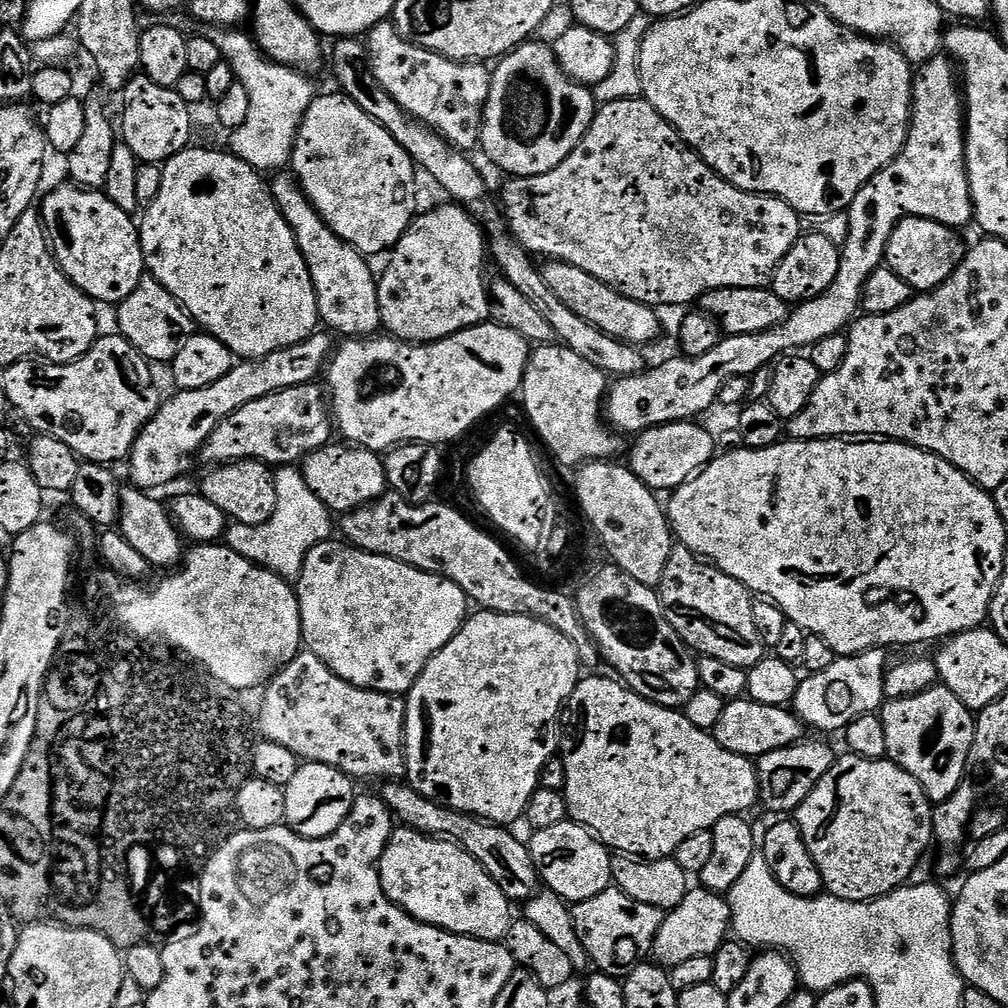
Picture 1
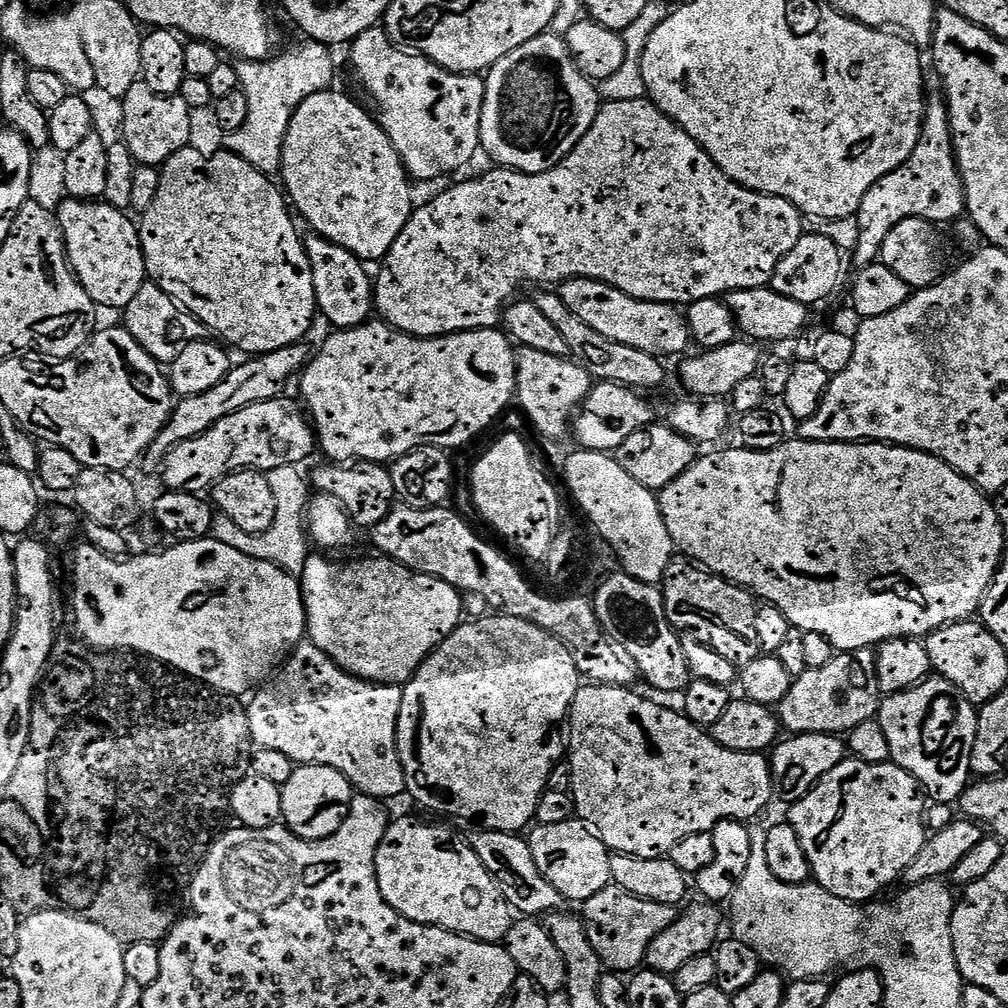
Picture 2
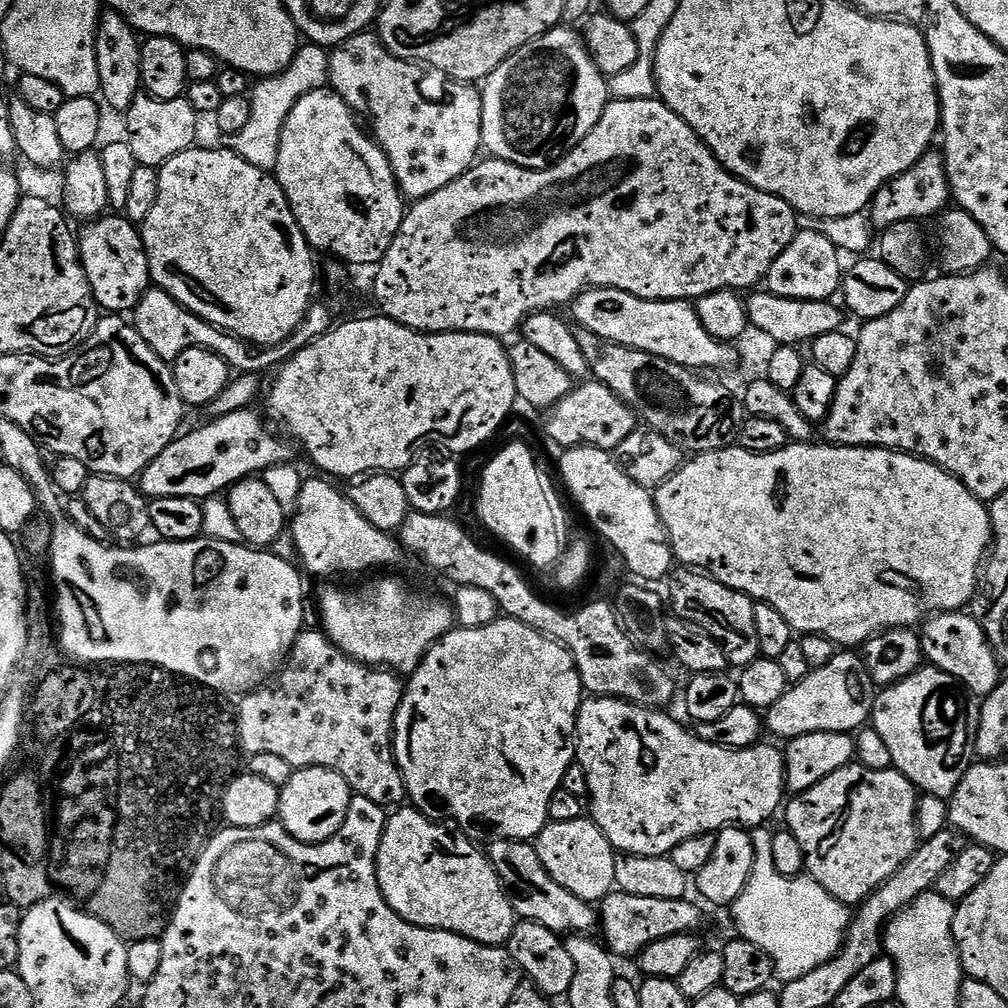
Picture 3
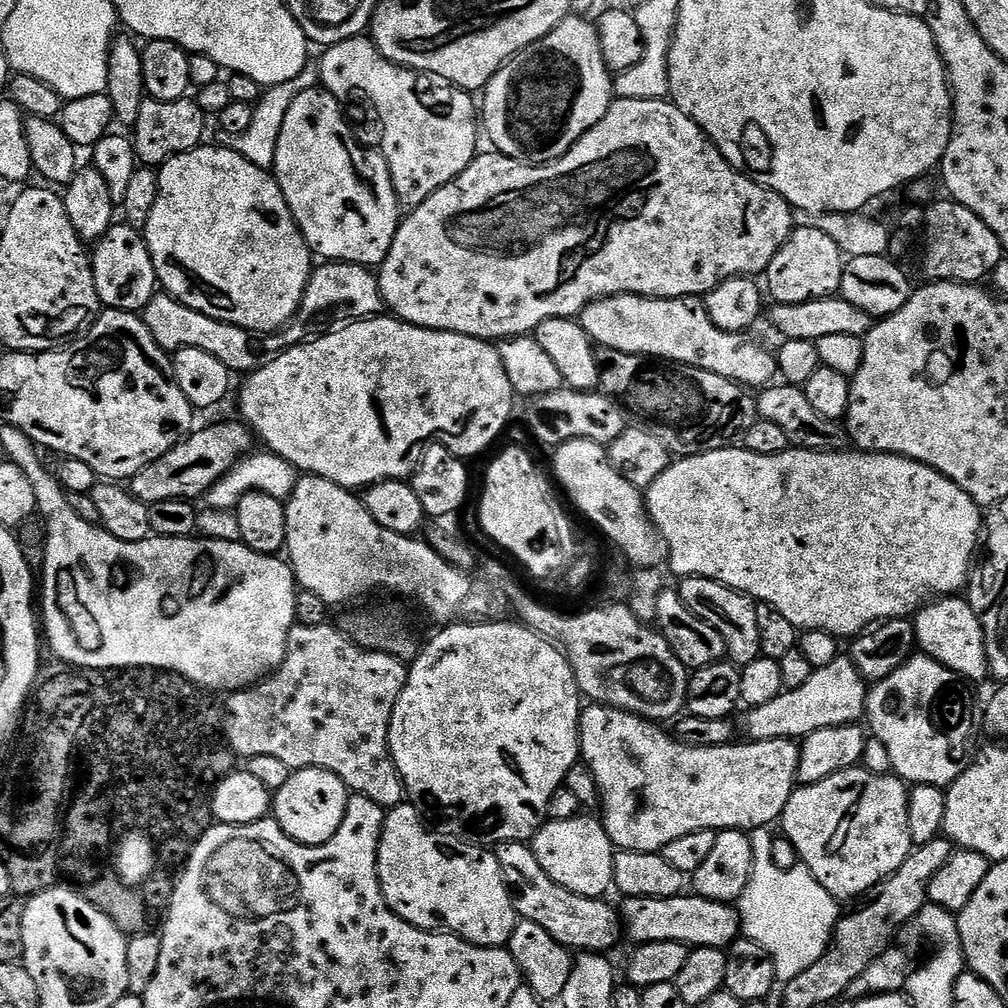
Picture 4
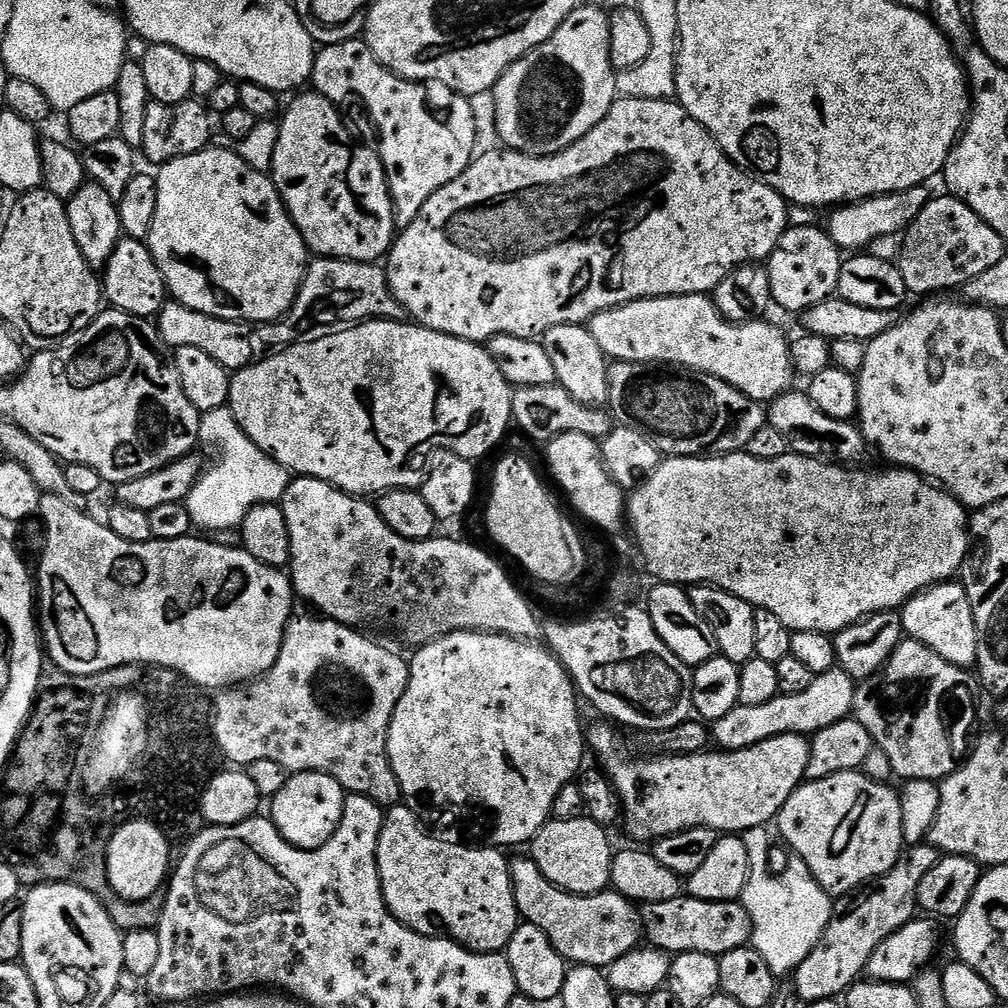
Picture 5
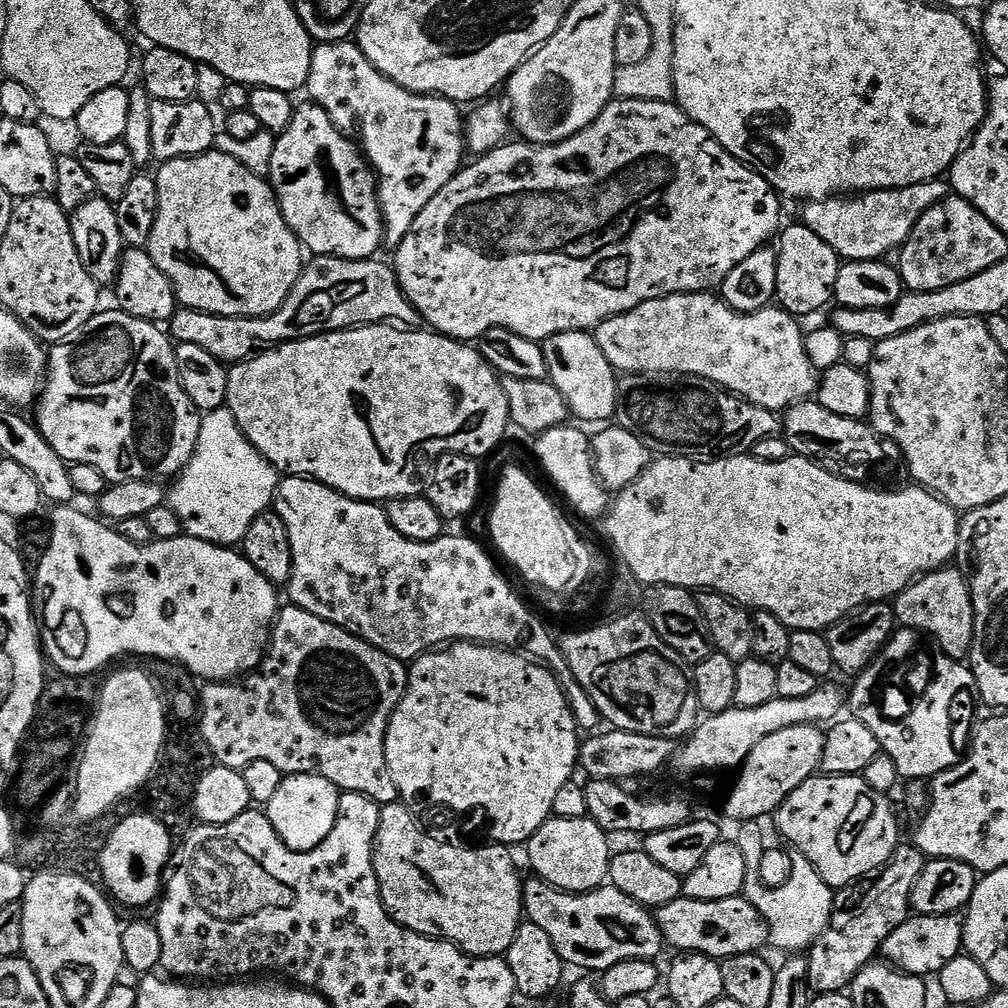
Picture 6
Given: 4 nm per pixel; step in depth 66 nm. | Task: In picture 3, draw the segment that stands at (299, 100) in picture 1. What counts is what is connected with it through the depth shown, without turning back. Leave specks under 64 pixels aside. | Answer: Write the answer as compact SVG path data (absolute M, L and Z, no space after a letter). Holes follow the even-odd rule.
M305 43L296 49L296 56L286 70L273 76L257 79L250 88L250 118L243 130L227 137L227 147L238 153L250 166L265 170L275 169L278 162L278 146L282 142L282 126L290 118L290 110L307 92L313 92L328 84L330 70L330 52L323 44Z

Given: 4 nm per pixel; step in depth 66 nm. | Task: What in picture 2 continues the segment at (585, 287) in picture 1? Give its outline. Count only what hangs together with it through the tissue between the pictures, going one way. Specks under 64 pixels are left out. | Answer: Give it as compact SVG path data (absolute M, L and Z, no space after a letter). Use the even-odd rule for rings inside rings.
M581 276L564 281L559 285L558 291L566 306L570 306L570 310L574 310L574 314L578 314L578 318L582 318L586 326L594 326L598 334L614 342L622 342L622 346L634 346L634 350L642 350L657 358L689 351L687 348L688 344L690 345L690 329L685 317L681 313L679 316L676 313L679 311L673 305L630 298L630 294L614 286Z

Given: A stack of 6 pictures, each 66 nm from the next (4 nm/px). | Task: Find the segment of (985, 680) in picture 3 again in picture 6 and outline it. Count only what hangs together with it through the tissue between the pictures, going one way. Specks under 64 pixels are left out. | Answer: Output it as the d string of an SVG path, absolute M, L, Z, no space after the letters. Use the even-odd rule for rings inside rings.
M956 566L937 568L919 580L912 581L899 596L895 597L894 607L897 621L905 628L911 628L925 637L937 640L939 651L946 653L950 658L963 661L972 650L972 635L974 634L974 606L972 592L968 589L965 573L960 573Z

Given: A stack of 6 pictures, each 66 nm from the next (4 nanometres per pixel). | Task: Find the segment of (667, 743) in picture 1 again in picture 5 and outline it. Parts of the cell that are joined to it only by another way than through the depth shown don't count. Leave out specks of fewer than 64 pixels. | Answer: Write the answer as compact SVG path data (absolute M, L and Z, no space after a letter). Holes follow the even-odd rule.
M600 722L593 732L589 731L586 736L587 743L596 751L596 756L600 759L599 767L606 773L608 779L611 781L611 785L617 796L620 799L620 807L622 809L623 819L628 819L628 828L637 836L640 840L649 840L649 842L655 841L661 836L669 836L675 832L681 832L687 828L712 828L718 834L743 834L748 832L752 828L762 828L772 823L779 817L782 806L786 802L786 798L790 798L790 794L794 794L794 790L799 788L801 784L805 783L808 775L808 763L810 762L810 750L812 749L808 736L795 736L794 734L782 734L781 736L775 736L770 738L766 742L758 742L754 746L749 748L743 748L737 752L729 752L727 750L705 750L703 752L695 752L689 756L653 756L649 755L645 758L643 755L635 754L631 756L628 753L628 748L624 745L624 740L619 736L621 733L617 731L611 723Z

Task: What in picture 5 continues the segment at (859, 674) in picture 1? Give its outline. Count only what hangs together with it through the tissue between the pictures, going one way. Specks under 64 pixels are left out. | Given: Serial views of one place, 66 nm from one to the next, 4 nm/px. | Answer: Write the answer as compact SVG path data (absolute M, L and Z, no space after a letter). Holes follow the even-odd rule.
M837 666L826 674L816 676L814 682L810 682L810 687L807 690L802 690L802 694L779 695L770 702L765 702L763 706L740 704L734 710L730 710L730 714L726 714L726 718L715 721L715 743L717 740L720 743L717 745L721 749L737 752L782 734L808 736L821 732L826 726L834 726L853 715L857 687L857 681L850 679Z

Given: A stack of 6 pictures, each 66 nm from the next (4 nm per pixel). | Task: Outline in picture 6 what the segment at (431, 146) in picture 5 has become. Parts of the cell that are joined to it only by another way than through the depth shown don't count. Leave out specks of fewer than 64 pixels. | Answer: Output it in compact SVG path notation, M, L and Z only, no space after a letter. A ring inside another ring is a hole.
M320 42L313 47L306 92L312 95L309 96L311 103L330 114L334 126L341 132L352 134L355 128L360 131L364 139L362 151L378 177L380 213L384 215L384 244L389 249L396 249L402 238L406 238L410 226L414 226L414 218L426 210L430 198L434 198L446 182L453 180L465 163L466 120L461 105L444 96L411 92L398 86L368 61L355 42Z

